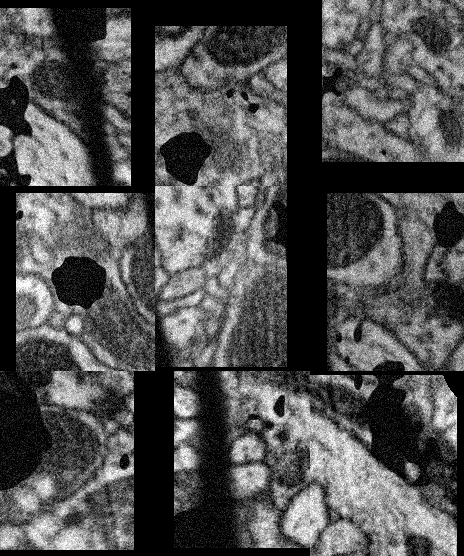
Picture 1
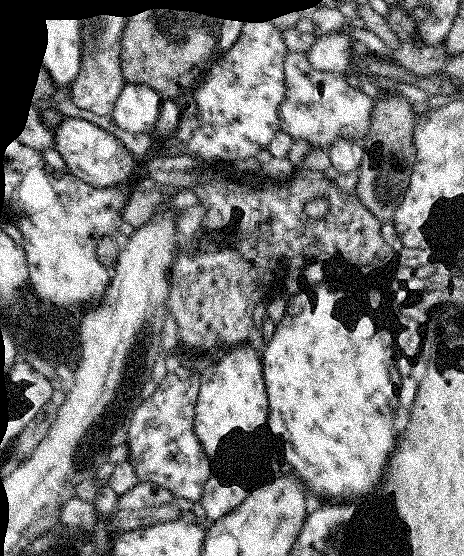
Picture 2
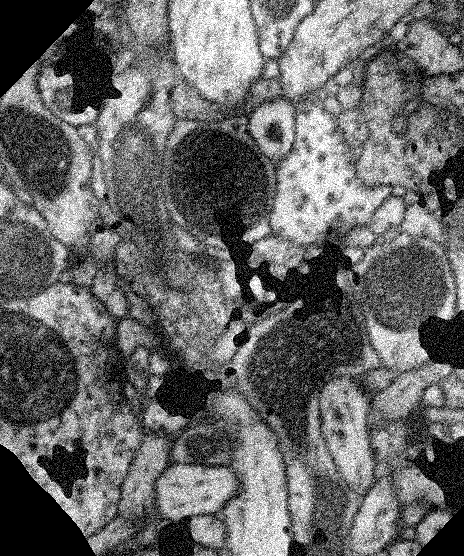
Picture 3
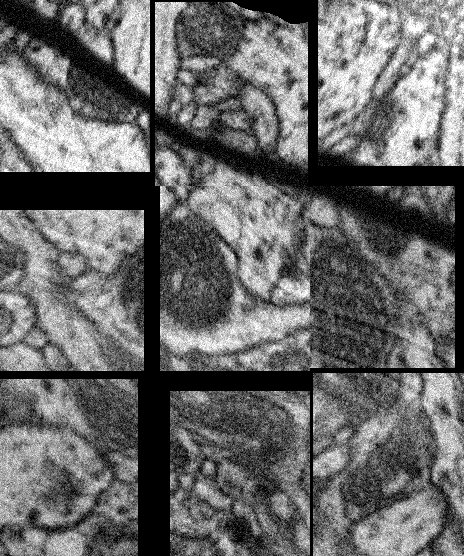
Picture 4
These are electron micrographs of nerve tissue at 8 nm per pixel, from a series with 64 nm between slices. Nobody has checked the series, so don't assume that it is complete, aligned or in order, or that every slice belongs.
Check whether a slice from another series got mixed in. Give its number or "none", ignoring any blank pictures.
2

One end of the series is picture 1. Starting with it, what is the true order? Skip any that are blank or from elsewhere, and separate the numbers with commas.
1, 3, 4

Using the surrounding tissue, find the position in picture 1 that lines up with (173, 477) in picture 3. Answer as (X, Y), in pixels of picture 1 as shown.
(301, 514)

